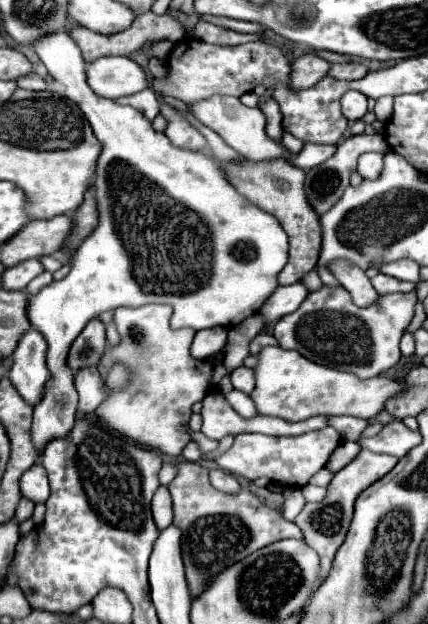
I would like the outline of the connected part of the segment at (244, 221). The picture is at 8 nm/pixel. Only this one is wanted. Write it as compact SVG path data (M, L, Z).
M52 32L42 36L34 42L34 50L50 76L64 86L66 98L80 106L94 134L102 142L102 156L98 158L94 184L98 226L76 248L68 276L44 286L36 296L30 298L28 304L30 324L42 332L50 344L48 368L54 376L46 396L42 398L42 404L34 408L30 430L34 448L40 454L48 442L66 438L74 428L78 394L74 388L74 376L66 368L66 352L92 318L98 318L102 312L116 310L120 306L138 308L156 302L170 304L174 308L172 328L194 328L196 332L214 326L232 328L244 318L256 314L264 300L276 290L276 276L288 260L288 236L272 214L264 212L236 192L236 188L228 182L222 164L208 150L178 148L166 138L164 132L156 132L138 110L98 96L86 82L86 62L78 44L68 32Z

